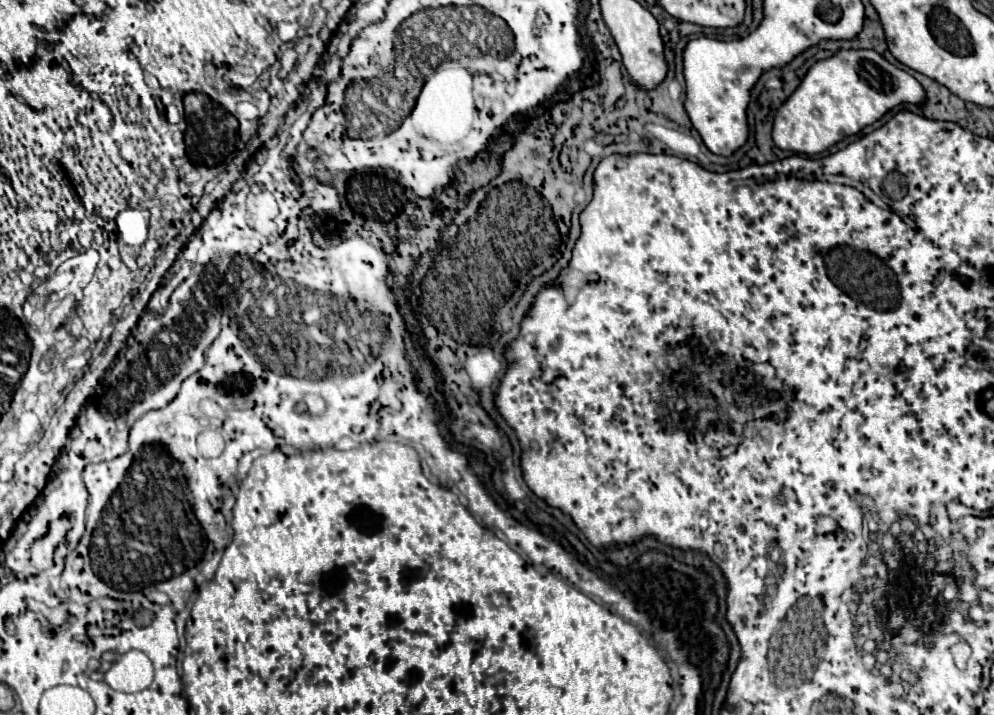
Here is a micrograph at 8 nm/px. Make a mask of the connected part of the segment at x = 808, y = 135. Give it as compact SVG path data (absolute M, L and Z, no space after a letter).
M838 50L830 58L818 60L792 96L776 110L772 138L780 150L808 156L820 154L842 140L842 136L856 134L880 120L900 102L922 104L924 98L924 88L876 50Z

